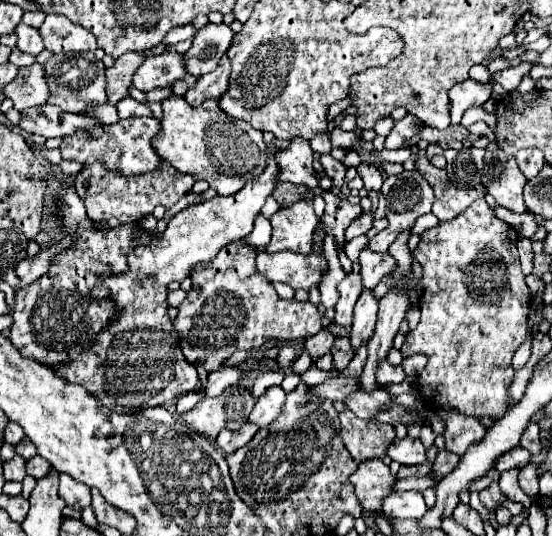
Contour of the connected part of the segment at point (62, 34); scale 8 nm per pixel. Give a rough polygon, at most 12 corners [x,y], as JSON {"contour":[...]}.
{"contour":[[46,16],[40,36],[50,52],[94,52],[96,38],[62,16]]}

